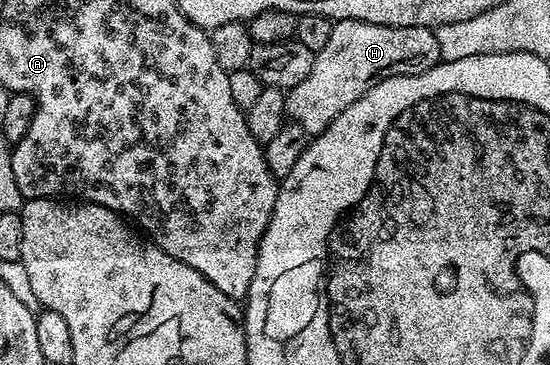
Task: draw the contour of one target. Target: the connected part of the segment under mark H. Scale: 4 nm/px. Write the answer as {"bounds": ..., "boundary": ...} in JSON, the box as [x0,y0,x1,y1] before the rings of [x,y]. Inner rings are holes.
{"bounds":[285,18,440,135],"boundary":[[[342,18],[334,21],[327,48],[313,55],[310,74],[286,93],[285,113],[305,129],[306,135],[324,134],[376,82],[404,74],[422,74],[440,61],[439,40],[430,27],[380,26]]]}

